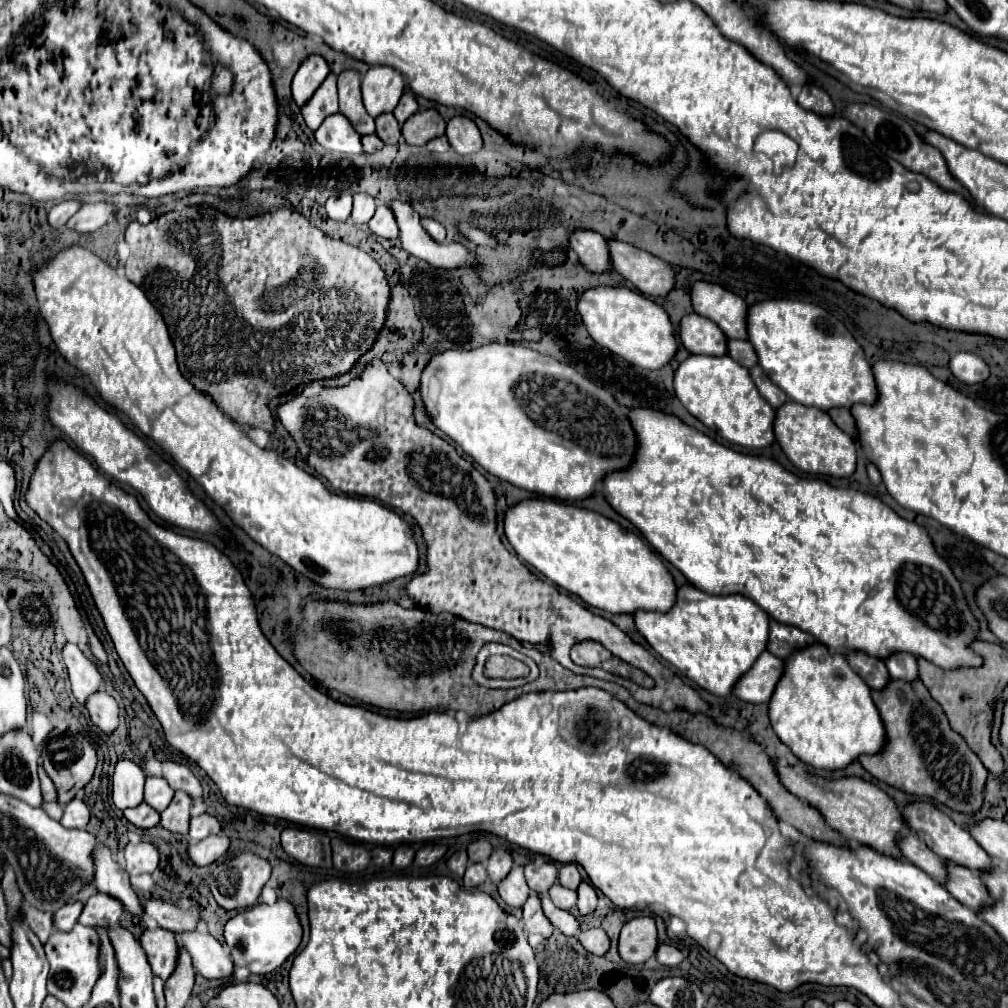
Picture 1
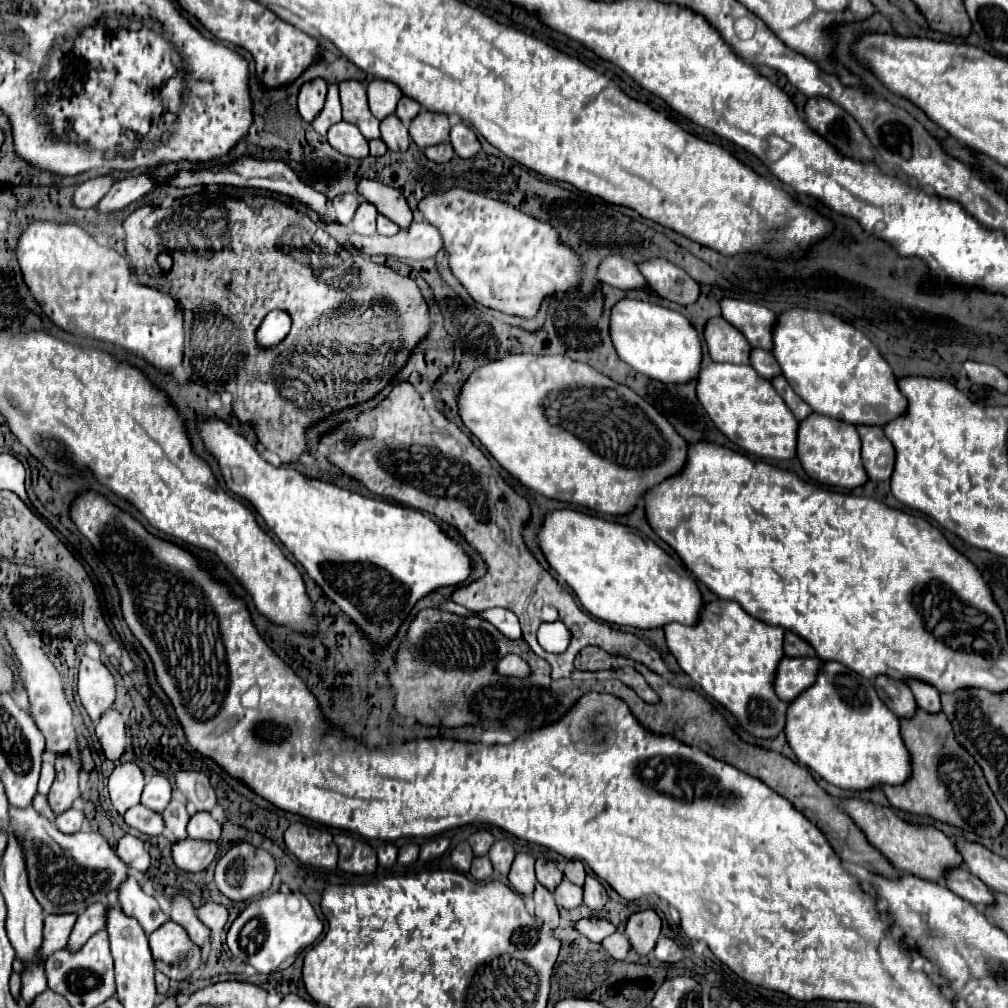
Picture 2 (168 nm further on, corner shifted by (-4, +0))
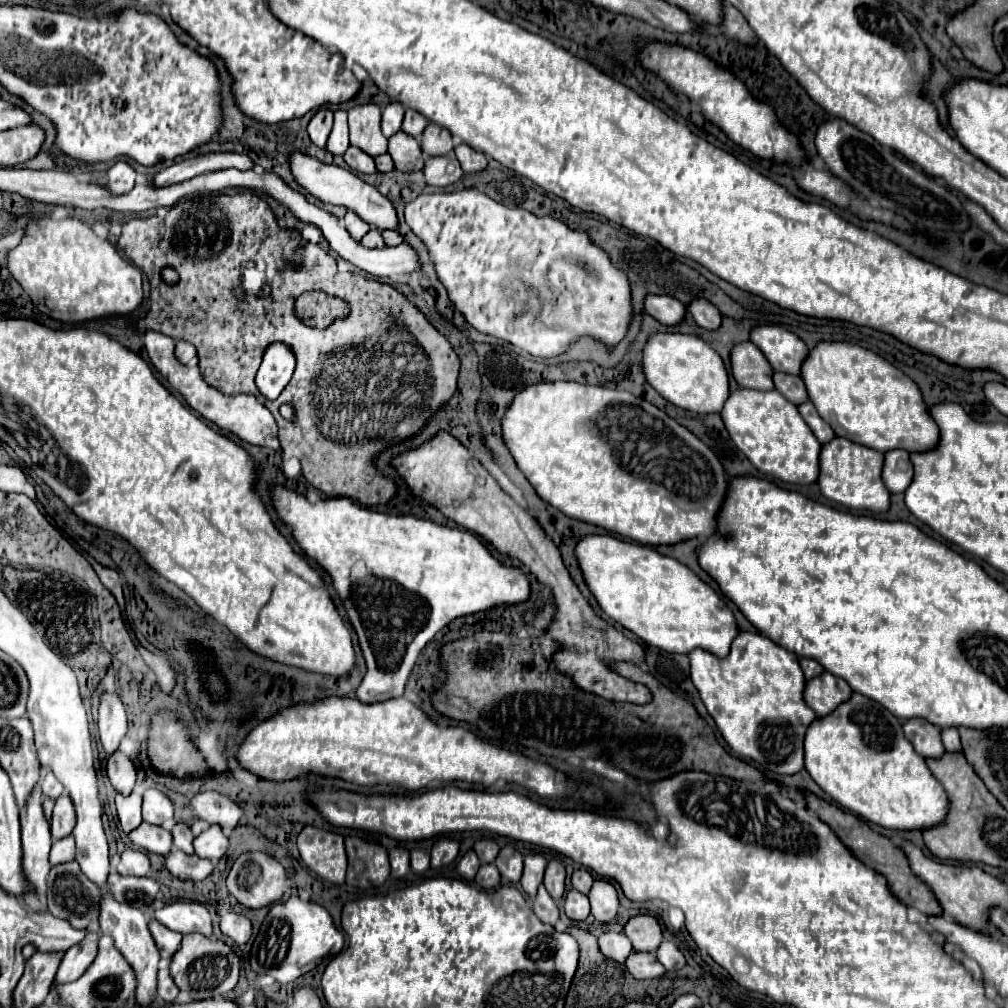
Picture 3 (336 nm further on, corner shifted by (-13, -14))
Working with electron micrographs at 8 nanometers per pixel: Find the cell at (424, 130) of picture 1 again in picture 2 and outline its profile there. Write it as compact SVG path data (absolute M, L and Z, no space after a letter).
M422 109L410 125L410 137L420 149L448 141L448 133L450 133L448 115L432 113L426 109Z

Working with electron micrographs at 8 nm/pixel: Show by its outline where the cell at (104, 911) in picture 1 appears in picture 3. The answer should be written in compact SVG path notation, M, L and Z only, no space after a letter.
M87 931L85 939L81 943L77 943L65 951L61 967L55 975L55 985L77 981L89 969L89 965L97 957L97 941L99 941L99 935L95 931Z

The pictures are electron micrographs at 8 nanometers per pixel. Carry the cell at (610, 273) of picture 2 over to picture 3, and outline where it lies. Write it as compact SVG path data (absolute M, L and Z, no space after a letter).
M647 295L643 301L645 311L665 325L675 325L683 319L685 307L681 301L669 295Z

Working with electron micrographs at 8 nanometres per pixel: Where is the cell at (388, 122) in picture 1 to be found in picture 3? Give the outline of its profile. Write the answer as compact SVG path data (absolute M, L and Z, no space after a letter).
M397 131L393 137L389 137L389 155L395 161L395 169L411 173L423 169L423 153L419 147L419 141L411 135L405 135L403 131Z

